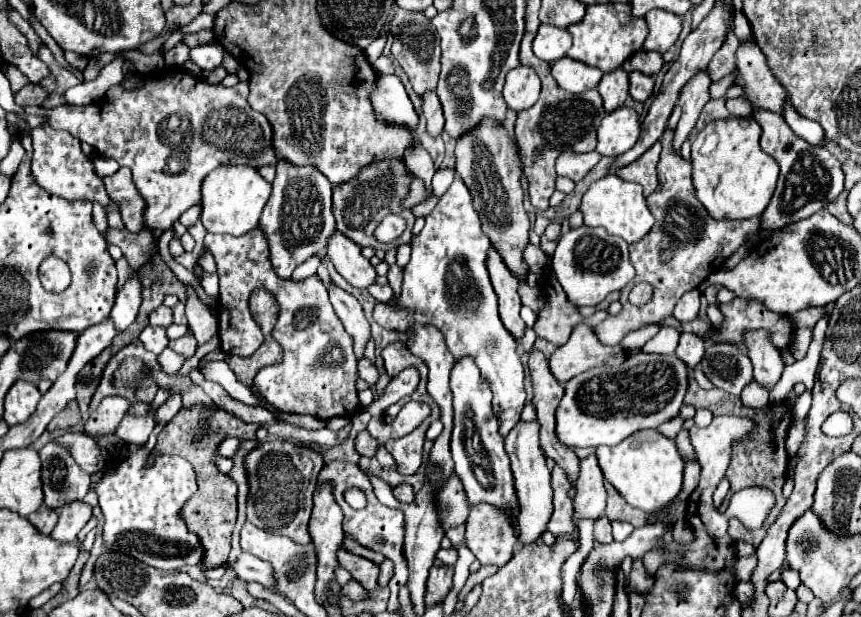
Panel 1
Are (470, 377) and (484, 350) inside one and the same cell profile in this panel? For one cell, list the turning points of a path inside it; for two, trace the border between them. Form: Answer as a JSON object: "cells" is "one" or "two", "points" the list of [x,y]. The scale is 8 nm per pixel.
{"cells":"two","points":[[455,362],[460,362],[460,359],[472,358],[478,369],[480,369],[485,382],[488,382],[489,390],[492,390],[493,394]]}

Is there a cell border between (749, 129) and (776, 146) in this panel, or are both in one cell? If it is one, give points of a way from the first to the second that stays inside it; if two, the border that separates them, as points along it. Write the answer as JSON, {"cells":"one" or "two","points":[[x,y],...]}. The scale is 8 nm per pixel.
{"cells":"two","points":[[754,115],[756,121],[763,129],[760,141],[761,146],[768,155],[776,159],[779,165],[779,177],[774,194],[764,212],[759,216]]}

